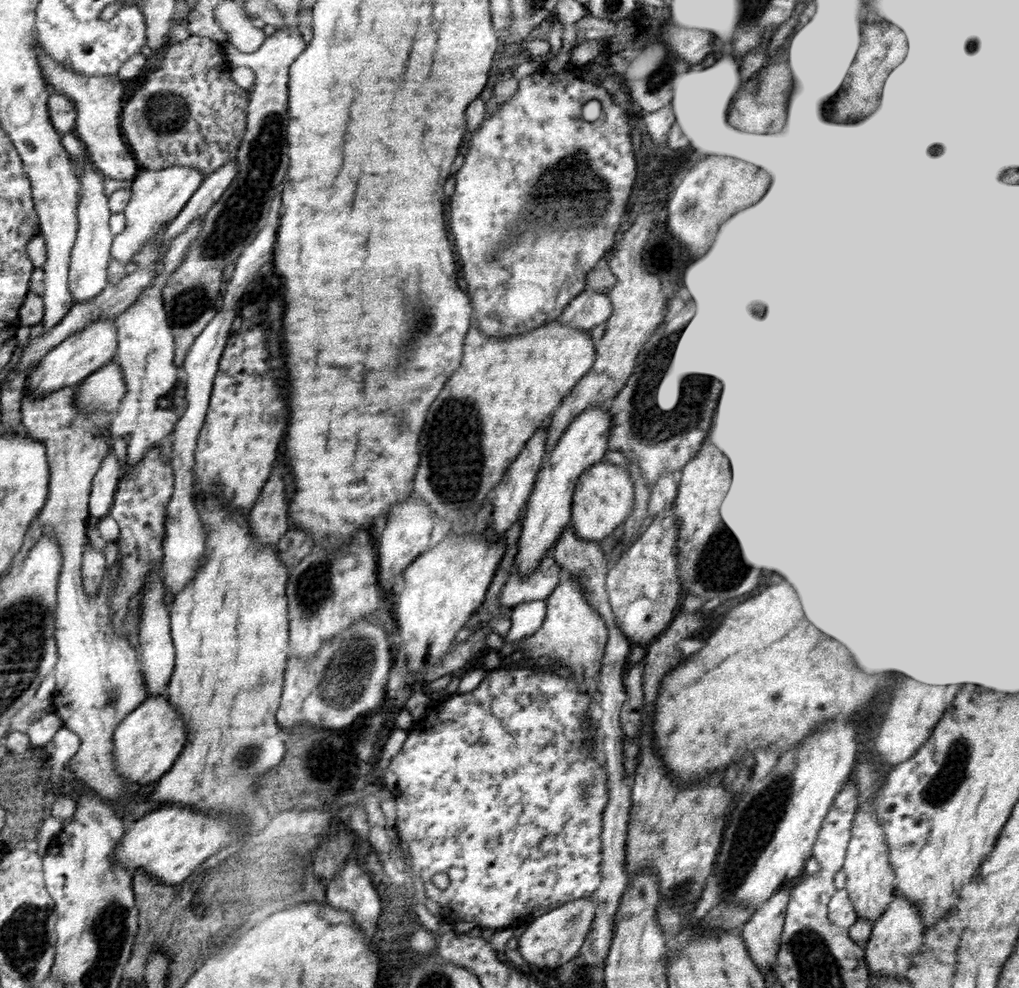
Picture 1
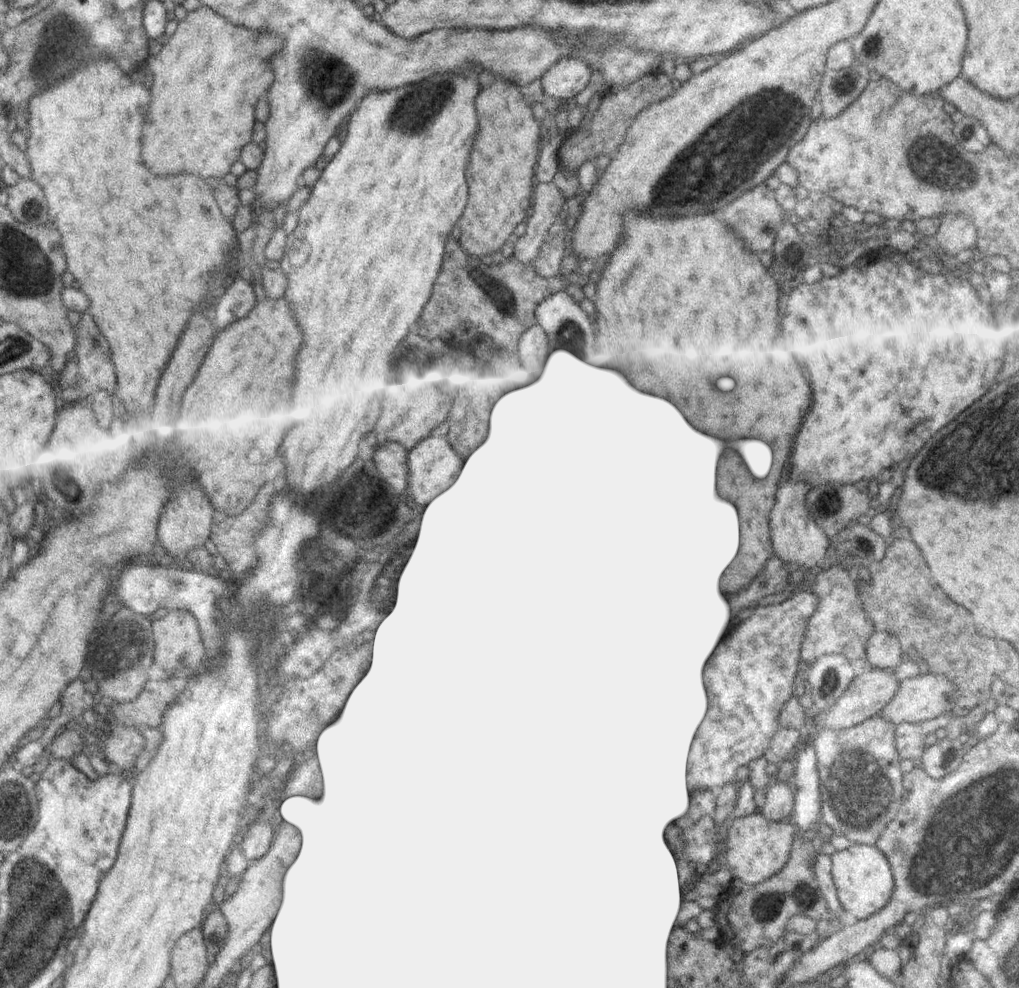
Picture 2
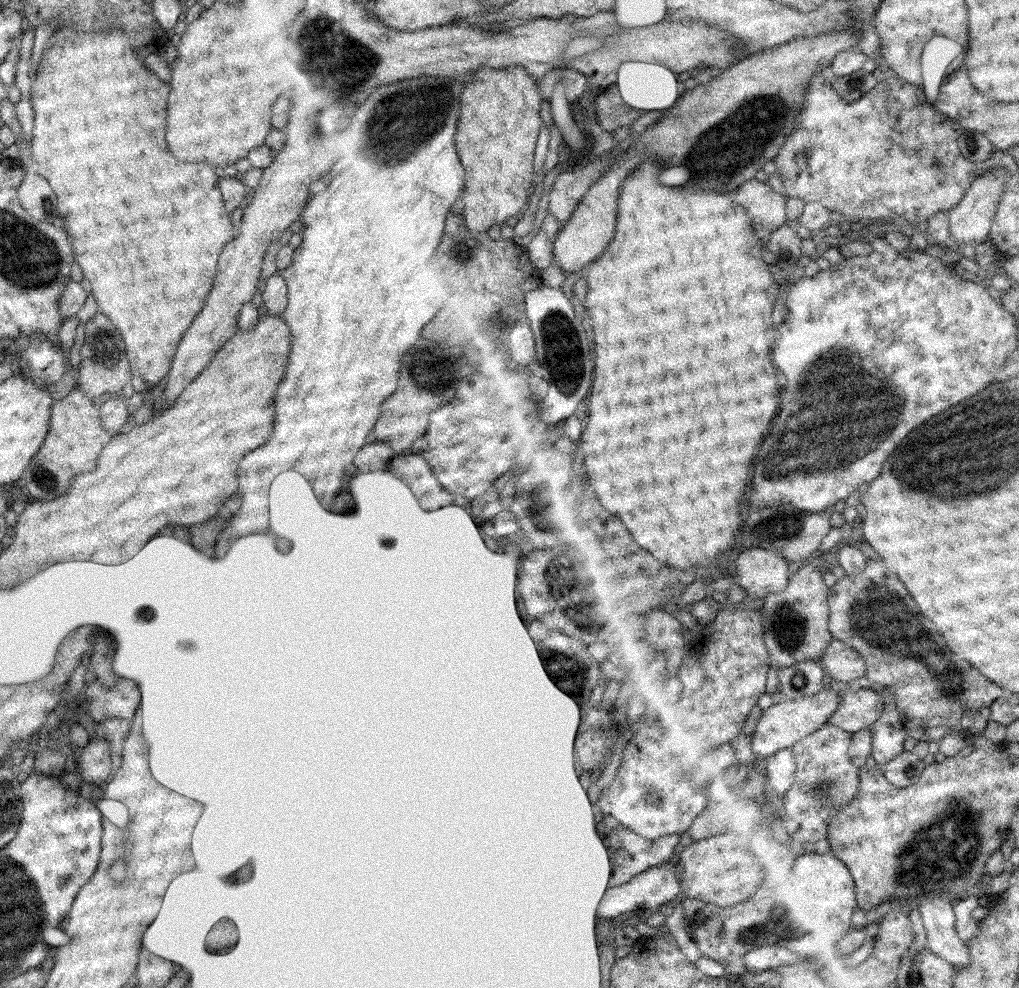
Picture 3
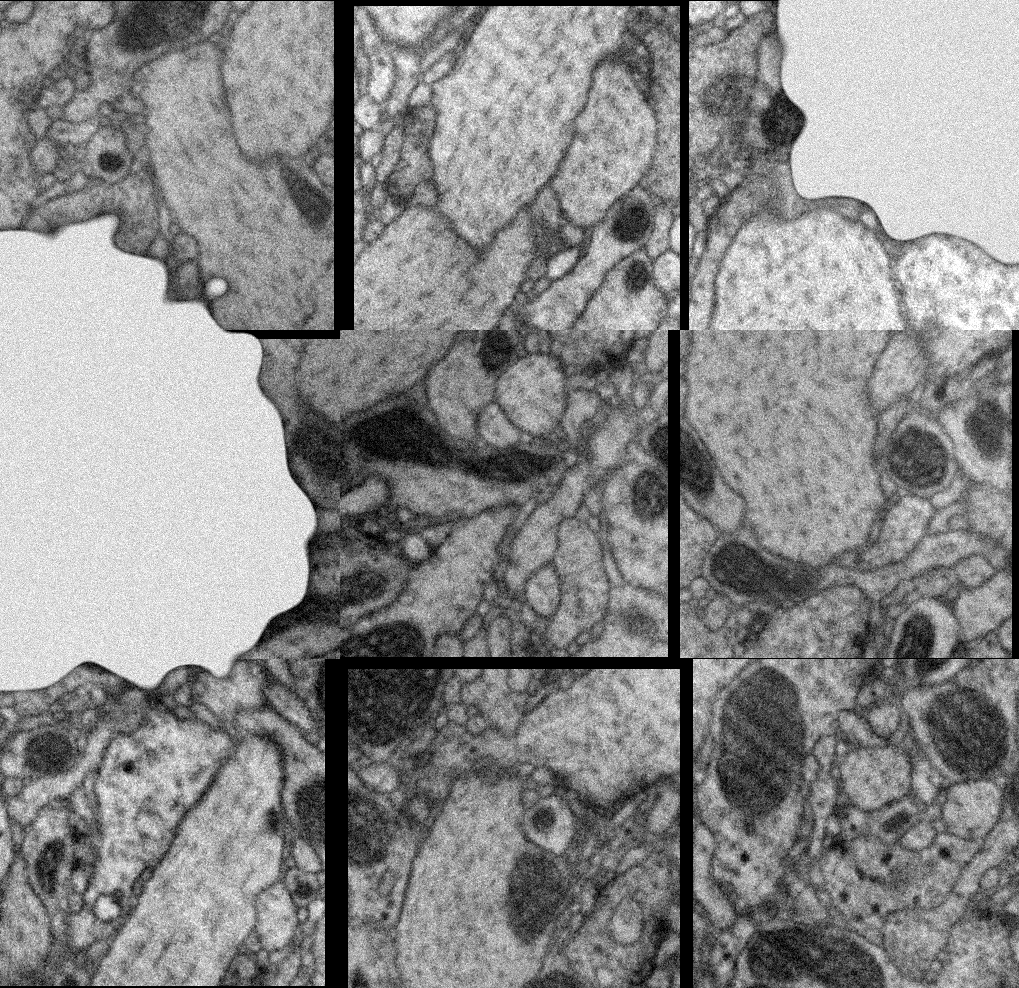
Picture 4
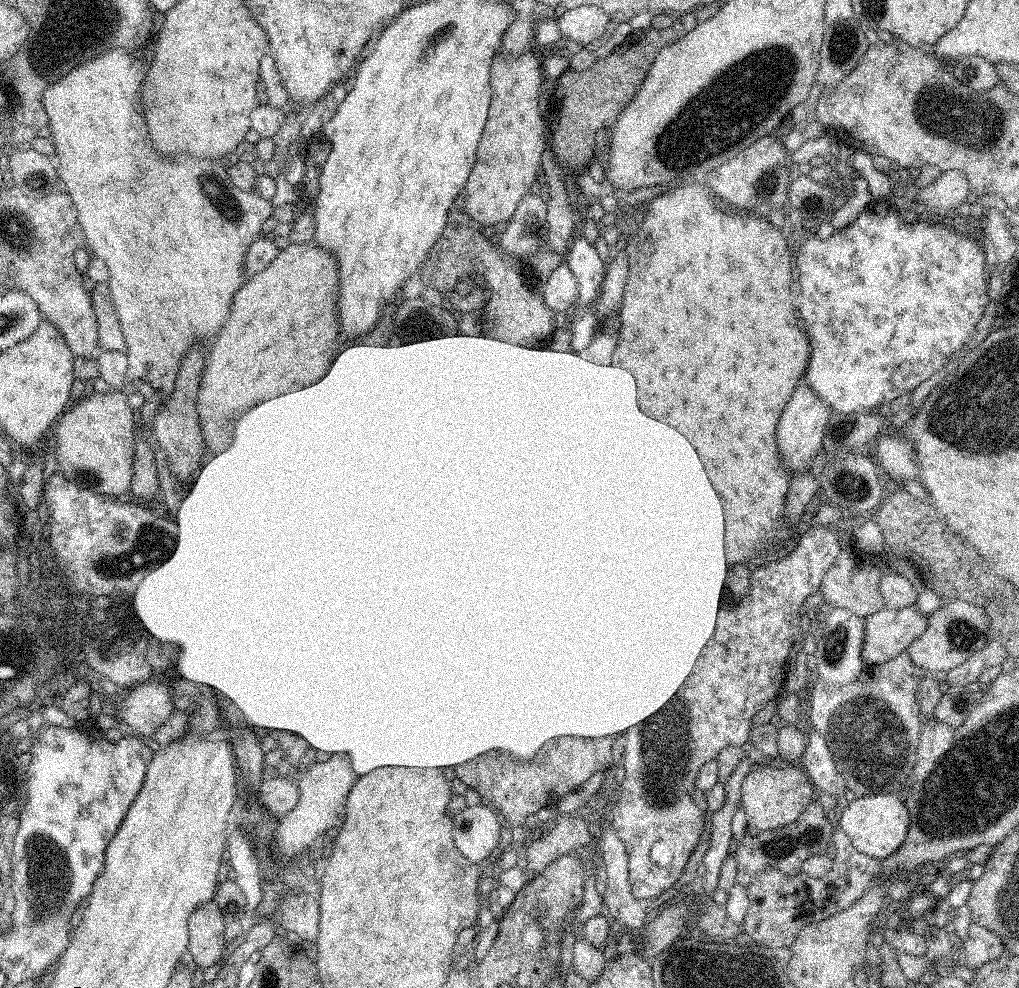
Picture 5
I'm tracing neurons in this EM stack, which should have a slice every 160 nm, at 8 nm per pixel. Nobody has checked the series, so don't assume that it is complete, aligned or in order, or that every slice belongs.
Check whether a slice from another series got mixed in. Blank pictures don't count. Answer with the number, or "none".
1

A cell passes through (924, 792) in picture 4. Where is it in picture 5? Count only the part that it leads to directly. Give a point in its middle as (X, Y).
(818, 760)

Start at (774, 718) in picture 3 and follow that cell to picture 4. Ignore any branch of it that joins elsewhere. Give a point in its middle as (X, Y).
(980, 611)

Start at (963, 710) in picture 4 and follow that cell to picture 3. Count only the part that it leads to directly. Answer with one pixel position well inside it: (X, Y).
(826, 778)

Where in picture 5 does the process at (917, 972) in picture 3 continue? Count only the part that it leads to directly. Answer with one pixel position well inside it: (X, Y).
(982, 945)

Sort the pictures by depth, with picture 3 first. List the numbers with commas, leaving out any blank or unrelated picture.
3, 2, 5, 4

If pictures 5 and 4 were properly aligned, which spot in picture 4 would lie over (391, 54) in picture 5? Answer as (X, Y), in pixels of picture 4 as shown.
(494, 43)

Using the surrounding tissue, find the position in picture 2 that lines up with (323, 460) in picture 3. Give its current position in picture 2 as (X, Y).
(339, 454)

